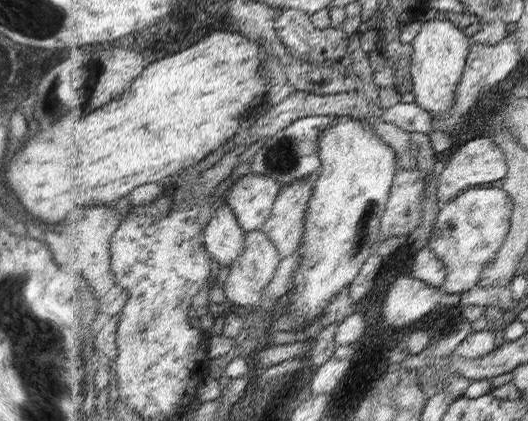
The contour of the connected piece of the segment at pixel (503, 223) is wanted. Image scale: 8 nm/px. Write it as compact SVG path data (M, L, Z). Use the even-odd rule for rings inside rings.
M498 187L474 188L452 200L445 207L441 207L428 246L441 258L447 268L447 277L441 286L446 293L460 294L460 291L470 291L479 285L478 275L482 275L484 269L497 260L500 250L508 239L511 232L512 210L512 195L505 188L498 189Z

